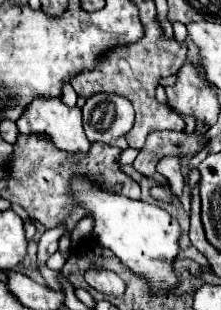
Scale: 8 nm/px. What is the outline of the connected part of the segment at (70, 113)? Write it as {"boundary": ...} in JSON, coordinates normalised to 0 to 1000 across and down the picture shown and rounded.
{"boundary":[[[154,319],[72,390],[90,429],[199,429],[281,487],[398,487],[407,455],[371,423],[371,352],[308,345],[281,319]]]}

